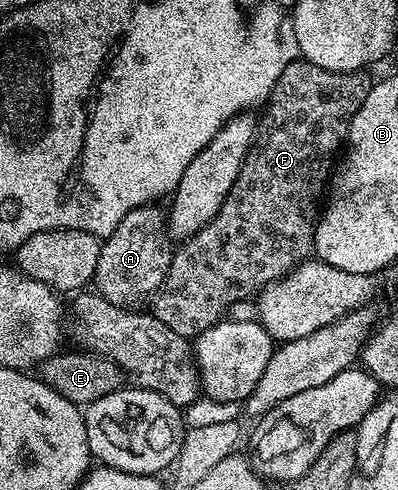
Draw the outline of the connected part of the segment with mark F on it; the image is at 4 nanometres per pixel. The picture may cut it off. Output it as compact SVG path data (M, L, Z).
M296 61L289 64L285 69L285 73L281 73L281 77L277 77L277 81L271 86L271 95L265 104L267 112L264 113L263 119L261 115L261 118L258 120L255 141L252 143L249 153L241 165L241 173L237 173L237 181L233 185L229 197L225 197L217 217L213 217L213 221L209 221L209 225L205 225L197 234L186 240L180 246L183 247L180 251L178 248L174 252L168 273L164 277L164 283L153 296L153 302L155 302L153 314L165 325L169 325L169 329L173 329L173 333L184 337L200 335L205 329L209 329L215 323L220 322L228 314L226 311L234 303L239 303L242 299L249 298L250 295L252 297L258 296L264 287L267 287L270 283L277 282L278 279L294 270L296 266L312 258L315 250L315 227L321 214L321 200L324 198L325 188L328 186L333 174L331 162L334 161L335 154L337 154L337 159L341 148L346 144L347 134L351 128L353 117L357 113L357 109L361 109L361 105L367 96L369 79L366 79L365 76L366 74L357 71L330 71L329 69L321 69L317 65L306 61Z

